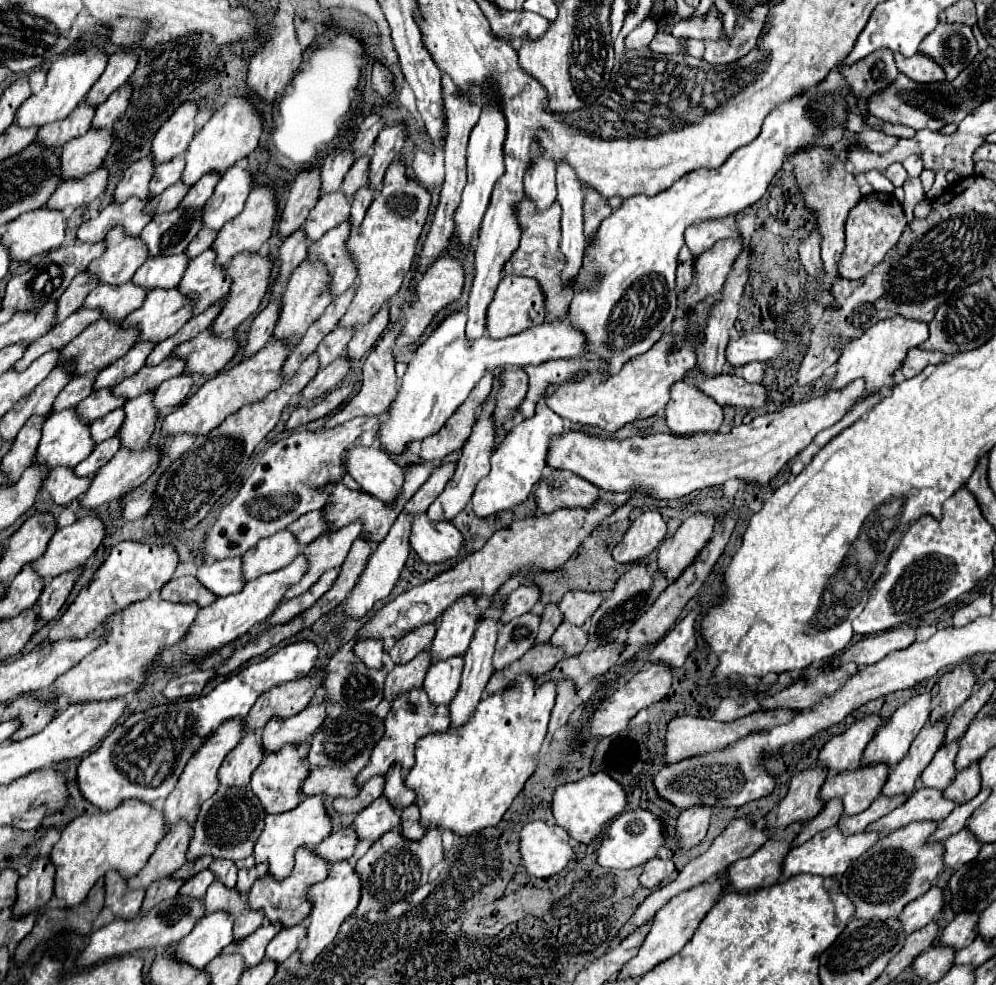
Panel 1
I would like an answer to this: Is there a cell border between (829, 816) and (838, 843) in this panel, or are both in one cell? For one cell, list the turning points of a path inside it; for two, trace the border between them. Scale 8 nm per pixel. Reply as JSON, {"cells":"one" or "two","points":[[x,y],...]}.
{"cells":"two","points":[[791,847],[801,846],[803,843],[809,842],[817,833],[838,826]]}

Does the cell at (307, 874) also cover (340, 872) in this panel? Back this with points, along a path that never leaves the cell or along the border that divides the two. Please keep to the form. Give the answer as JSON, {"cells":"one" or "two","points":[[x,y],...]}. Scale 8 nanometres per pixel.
{"cells":"two","points":[[305,924],[312,909],[312,905],[307,897],[309,889],[315,883],[324,881],[328,877],[330,869]]}

